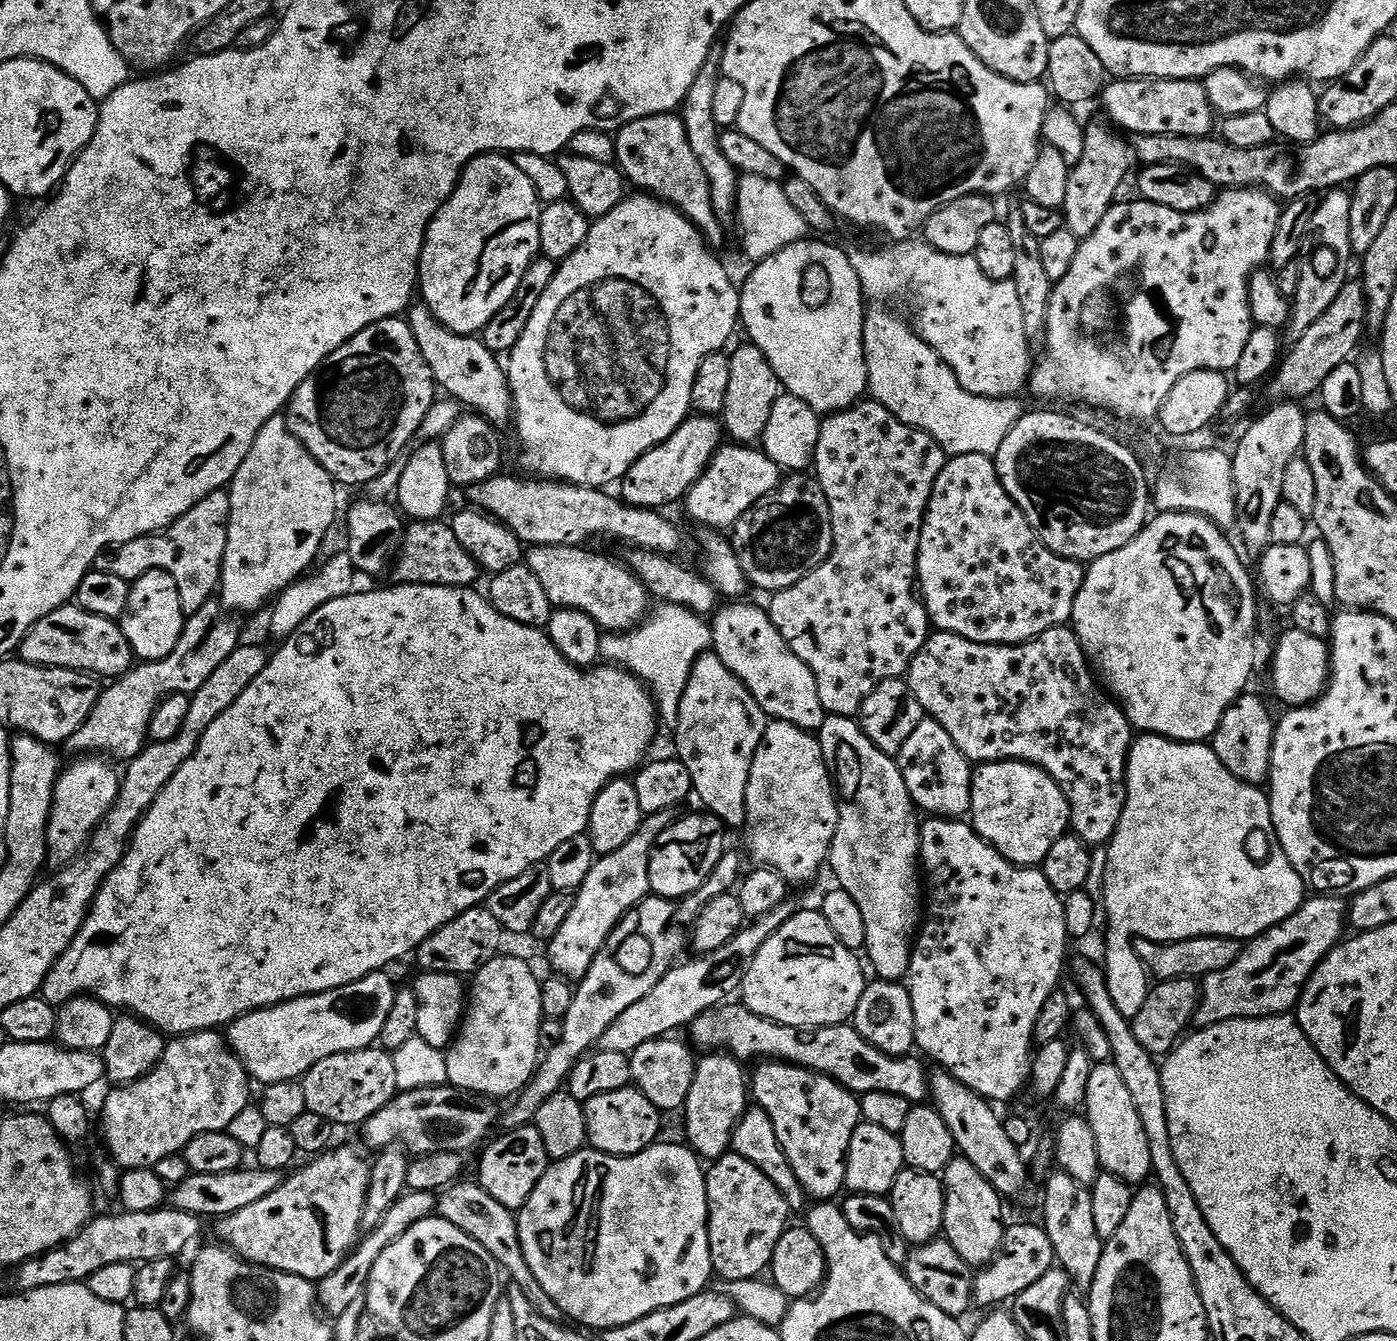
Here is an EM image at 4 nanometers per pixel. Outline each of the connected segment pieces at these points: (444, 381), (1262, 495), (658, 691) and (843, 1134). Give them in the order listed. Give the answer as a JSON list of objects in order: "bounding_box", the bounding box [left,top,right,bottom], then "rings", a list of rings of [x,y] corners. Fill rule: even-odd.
[{"bounding_box":[406,302,514,430],"rings":[[[422,302],[409,307],[406,319],[414,334],[414,342],[418,342],[418,350],[422,350],[422,358],[426,358],[426,366],[430,366],[430,374],[434,374],[437,385],[443,391],[445,388],[448,391],[445,393],[465,409],[483,416],[493,428],[504,430],[507,424],[509,427],[514,420],[512,387],[508,384],[505,365],[496,361],[499,360],[497,353],[491,352],[483,339],[463,336],[442,327]]]},{"bounding_box":[1231,402,1306,554],"rings":[[[1276,402],[1269,412],[1264,412],[1244,432],[1231,453],[1236,487],[1236,526],[1244,544],[1253,554],[1259,554],[1272,543],[1270,522],[1274,509],[1282,503],[1282,478],[1286,466],[1301,455],[1306,434],[1306,412],[1296,402]]]},{"bounding_box":[600,602,712,726],"rings":[[[660,602],[629,632],[601,635],[600,660],[638,677],[656,702],[659,723],[672,726],[678,718],[682,694],[686,694],[690,670],[694,670],[696,659],[711,648],[712,626],[705,617],[695,616],[688,608]]]},{"bounding_box":[750,1060,860,1202],"rings":[[[778,1060],[760,1062],[755,1065],[756,1073],[750,1076],[750,1096],[759,1107],[770,1114],[770,1122],[774,1122],[774,1134],[778,1134],[778,1142],[804,1188],[805,1197],[816,1202],[832,1202],[845,1191],[846,1158],[850,1150],[850,1138],[854,1138],[854,1130],[860,1123],[860,1101],[857,1093],[843,1088],[834,1078],[811,1068],[800,1068],[797,1064],[786,1064]]]}]

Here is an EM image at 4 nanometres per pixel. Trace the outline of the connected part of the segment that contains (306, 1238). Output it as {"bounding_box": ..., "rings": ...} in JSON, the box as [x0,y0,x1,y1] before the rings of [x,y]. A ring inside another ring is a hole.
{"bounding_box":[215,1146,372,1282],"rings":[[[339,1146],[321,1152],[307,1163],[305,1168],[297,1167],[278,1186],[278,1190],[274,1190],[274,1194],[253,1202],[251,1206],[245,1206],[243,1210],[238,1210],[238,1214],[219,1217],[215,1221],[216,1236],[221,1245],[227,1246],[246,1262],[318,1282],[338,1270],[338,1266],[342,1266],[342,1262],[358,1242],[372,1166],[369,1157],[364,1157],[358,1149]]]}

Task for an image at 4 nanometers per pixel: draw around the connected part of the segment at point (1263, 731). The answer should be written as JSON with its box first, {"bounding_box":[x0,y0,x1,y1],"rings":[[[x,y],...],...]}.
{"bounding_box":[1210,694,1276,786],"rings":[[[1245,694],[1233,702],[1226,714],[1222,714],[1222,722],[1210,738],[1210,746],[1234,778],[1247,784],[1264,786],[1272,775],[1272,743],[1275,737],[1276,724],[1271,710],[1258,697]]]}

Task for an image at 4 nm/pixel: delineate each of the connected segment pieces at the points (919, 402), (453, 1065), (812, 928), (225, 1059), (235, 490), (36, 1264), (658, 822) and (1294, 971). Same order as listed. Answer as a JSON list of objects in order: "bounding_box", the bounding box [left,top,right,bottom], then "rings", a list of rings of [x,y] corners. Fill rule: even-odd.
[{"bounding_box":[864,306,1026,457],"rings":[[[872,306],[867,309],[864,317],[864,357],[866,358],[866,370],[868,371],[868,392],[871,399],[876,400],[882,406],[886,406],[886,410],[890,410],[890,414],[894,414],[894,418],[898,418],[902,422],[906,422],[906,426],[922,430],[926,434],[930,434],[930,438],[934,438],[934,442],[938,442],[938,446],[942,446],[942,450],[948,453],[949,457],[961,456],[962,454],[982,454],[983,456],[995,457],[996,451],[1002,446],[1002,442],[1006,442],[1006,434],[1010,434],[1017,422],[1026,414],[1026,407],[1024,408],[1023,399],[1015,396],[1003,396],[1000,400],[998,398],[986,398],[978,394],[970,394],[970,390],[966,390],[958,382],[958,378],[954,374],[954,370],[950,370],[950,366],[946,366],[946,362],[941,358],[932,347],[925,342],[915,328],[907,319],[904,320],[900,316],[895,316],[892,312],[887,312],[887,307]]]},{"bounding_box":[446,954,546,1098],"rings":[[[507,954],[495,956],[474,973],[470,980],[470,995],[466,1000],[466,1015],[452,1047],[446,1052],[448,1084],[451,1087],[485,1098],[512,1098],[527,1088],[542,1059],[538,1034],[546,1017],[542,1010],[541,983],[541,977],[532,973],[531,966],[522,957]]]},{"bounding_box":[743,911,866,1030],"rings":[[[797,911],[758,950],[744,979],[743,1007],[787,1028],[811,1030],[851,1021],[866,983],[865,965],[859,959],[834,938],[821,912]]]},{"bounding_box":[104,1031,250,1170],"rings":[[[219,1031],[192,1032],[189,1036],[178,1036],[169,1039],[164,1046],[162,1062],[158,1062],[158,1066],[154,1066],[154,1070],[150,1070],[148,1076],[144,1076],[136,1084],[126,1084],[111,1089],[112,1108],[108,1108],[104,1112],[104,1140],[108,1143],[109,1150],[112,1151],[111,1159],[118,1162],[119,1167],[124,1170],[129,1168],[155,1168],[158,1162],[162,1162],[162,1158],[183,1153],[186,1145],[198,1134],[225,1131],[234,1121],[234,1118],[237,1118],[238,1114],[242,1113],[242,1110],[250,1104],[248,1084],[250,1085],[250,1077],[248,1071],[244,1069],[244,1063],[228,1047],[227,1039]]]},{"bounding_box":[218,415,338,612],"rings":[[[283,415],[270,418],[262,426],[258,438],[254,438],[254,446],[250,446],[250,454],[238,466],[238,474],[234,474],[228,492],[230,522],[218,596],[229,612],[258,611],[264,603],[275,601],[284,589],[317,563],[316,555],[336,520],[336,491],[338,485],[332,475],[294,438]]]},{"bounding_box":[11,1206,201,1292],"rings":[[[171,1206],[155,1208],[152,1212],[120,1210],[117,1213],[117,1216],[97,1215],[74,1238],[33,1260],[22,1262],[11,1273],[13,1289],[29,1292],[46,1286],[79,1284],[88,1281],[95,1272],[102,1270],[102,1266],[114,1266],[114,1262],[139,1266],[145,1260],[172,1260],[200,1236],[201,1217],[179,1212]]]},{"bounding_box":[547,810,674,982],"rings":[[[662,810],[658,814],[644,817],[642,826],[614,854],[606,854],[597,859],[595,866],[586,874],[586,882],[575,893],[570,915],[562,930],[547,941],[548,964],[557,976],[573,982],[579,982],[594,966],[598,950],[610,938],[610,934],[620,924],[620,919],[637,904],[647,900],[650,895],[650,854],[658,838],[674,822],[673,810]]]},{"bounding_box":[1195,894,1346,1028],"rings":[[[1316,894],[1305,899],[1304,905],[1294,914],[1290,914],[1290,918],[1247,941],[1239,958],[1231,966],[1226,966],[1226,970],[1218,970],[1203,977],[1199,985],[1195,1027],[1209,1028],[1231,1020],[1257,1020],[1263,1016],[1282,1016],[1291,1013],[1299,1004],[1304,987],[1308,985],[1308,979],[1312,977],[1316,967],[1345,939],[1344,928],[1346,932],[1346,904],[1341,897],[1335,894]]]}]

